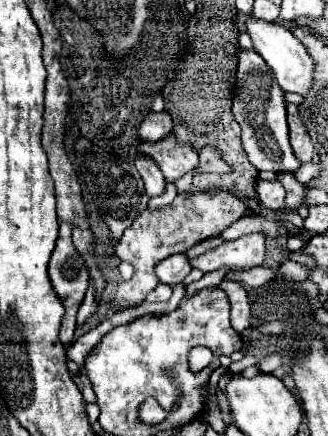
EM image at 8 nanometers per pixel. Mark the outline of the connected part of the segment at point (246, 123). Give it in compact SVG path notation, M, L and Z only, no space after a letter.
M241 50L237 62L237 80L233 92L233 116L241 126L243 150L247 152L249 162L258 171L293 173L301 166L293 158L289 146L289 128L287 128L287 110L285 110L285 92L277 86L273 70L255 50Z

